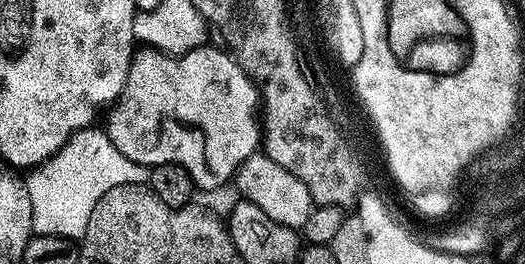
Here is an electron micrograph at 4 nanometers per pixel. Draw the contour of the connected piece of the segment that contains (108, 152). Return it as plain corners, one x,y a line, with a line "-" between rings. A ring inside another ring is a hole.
90,126
75,133
56,155
38,165
28,175
30,178
27,179
27,187
31,198
31,210
33,211
33,231
36,235
59,236
63,240
80,242
87,234
89,211
95,206
99,197
107,194
107,190
111,190
115,186
140,184
148,181
150,169
144,164
131,162
131,158
119,154
119,150
115,150
115,146
111,142
108,131
101,130
99,132
96,128

